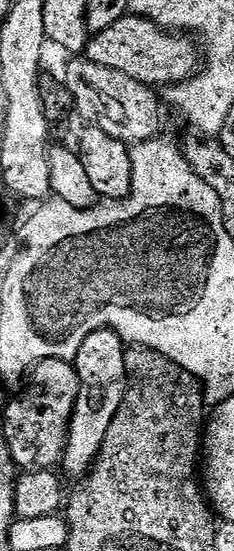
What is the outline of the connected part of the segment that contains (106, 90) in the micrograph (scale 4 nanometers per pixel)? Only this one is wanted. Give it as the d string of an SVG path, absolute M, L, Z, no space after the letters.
M72 57L67 60L68 68L62 72L62 79L75 103L75 114L81 115L93 127L100 127L110 137L129 145L155 139L161 134L160 126L164 123L165 104L156 96L153 88L142 81L120 73L118 69L108 69L106 65L94 65L87 57Z

